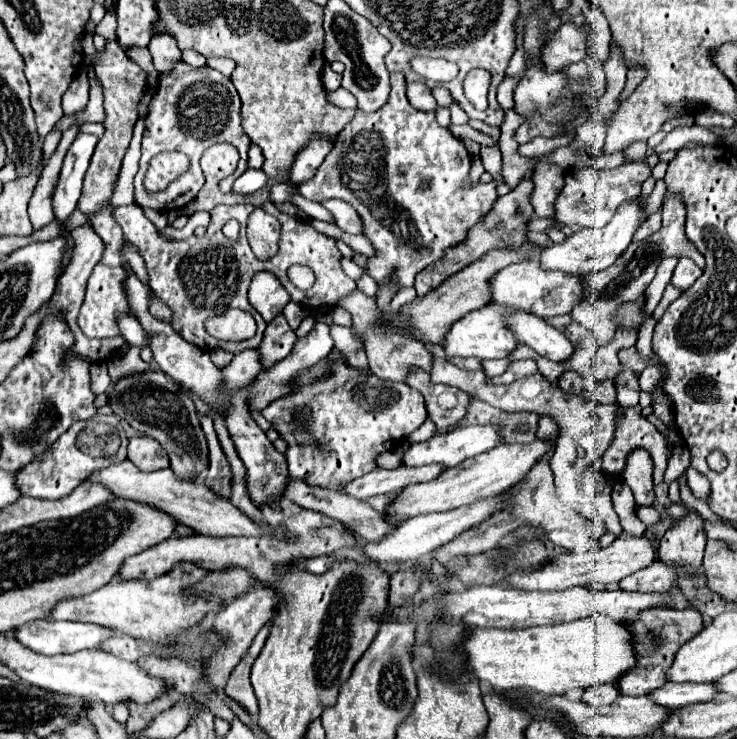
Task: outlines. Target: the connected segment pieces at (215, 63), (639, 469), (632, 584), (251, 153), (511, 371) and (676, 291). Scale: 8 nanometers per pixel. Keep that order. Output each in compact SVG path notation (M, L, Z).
M208 58L208 68L214 68L218 72L222 72L224 76L230 76L232 70L236 68L236 62L228 60L228 58Z
M636 450L628 456L628 466L624 468L624 482L632 488L636 506L652 506L654 490L652 490L652 460L648 452Z
M658 560L652 566L620 580L618 588L624 592L666 592L676 586L676 572L676 568L668 568L668 564Z
M250 144L250 150L248 150L248 166L253 169L261 169L263 162L262 148L256 146L256 144Z
M530 358L530 360L518 360L518 362L510 362L508 364L508 370L502 374L502 376L494 376L494 378L488 378L488 384L510 384L518 378L524 378L528 374L534 374L538 370L536 362Z
M668 284L668 286L666 286L666 290L664 290L664 296L662 296L662 300L660 300L658 308L656 308L656 312L652 314L652 316L654 316L654 320L660 320L660 314L664 314L664 308L668 308L668 304L670 304L672 300L680 298L680 296L682 296L682 290L680 290L680 288L676 288L676 286L672 286L672 284Z

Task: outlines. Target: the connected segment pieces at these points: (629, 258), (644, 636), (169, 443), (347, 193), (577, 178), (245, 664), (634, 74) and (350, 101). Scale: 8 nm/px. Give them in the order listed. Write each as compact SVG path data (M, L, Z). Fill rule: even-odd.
M666 194L664 206L662 206L662 228L656 234L652 234L646 242L632 242L628 246L628 250L624 252L624 256L620 256L620 260L616 260L616 264L612 264L612 268L584 276L582 298L578 304L572 306L570 318L574 322L582 324L588 332L592 332L596 336L598 346L606 346L612 342L612 338L616 334L616 318L614 318L616 312L620 310L622 304L638 300L642 296L646 286L652 282L658 264L664 258L692 256L692 260L700 268L706 266L704 258L700 254L696 254L696 248L692 248L692 244L688 244L688 240L684 240L684 218L686 218L686 206L684 206L682 198L678 194L670 194L670 196Z
M648 608L642 610L634 620L622 622L624 628L632 636L632 648L636 654L636 666L618 678L616 688L624 696L646 696L648 692L666 684L664 672L668 672L668 664L672 664L676 652L684 642L688 642L702 628L702 616L694 608L674 610L674 608Z
M148 370L120 378L108 388L108 406L118 418L126 420L140 434L160 442L170 456L170 468L176 472L176 476L188 480L188 476L198 476L208 468L208 444L200 428L194 402L164 372Z
M392 74L392 92L388 102L376 112L358 112L352 124L344 132L340 132L334 152L326 156L322 166L318 168L314 180L300 186L300 194L312 202L324 202L326 198L340 198L352 204L364 222L364 236L372 240L376 248L376 256L368 258L368 274L382 282L388 276L396 276L398 286L412 286L414 276L422 272L432 262L440 260L446 248L460 244L466 238L470 226L480 220L486 212L490 212L496 200L496 184L476 186L468 180L472 156L464 148L464 144L452 136L448 128L438 126L434 112L420 112L412 108L406 98L406 82L404 76ZM422 182L430 182L428 192L420 192Z
M630 162L618 168L592 170L580 168L566 172L566 184L556 200L556 222L576 228L602 228L614 216L616 208L626 200L636 200L640 196L642 182L652 176L648 162Z
M265 624L264 628L256 634L252 646L248 648L248 654L240 660L240 664L232 670L230 674L230 680L226 684L226 696L234 702L238 702L248 714L252 720L258 718L258 702L256 702L256 696L254 696L254 690L252 690L252 684L250 684L250 668L254 664L254 660L258 658L258 654L262 652L264 648L264 642L270 634L269 624Z
M639 66L628 70L626 84L622 94L620 95L620 101L624 101L628 98L634 92L638 84L643 81L646 75L646 70Z
M344 88L328 92L328 102L334 106L340 106L340 108L356 108L356 98L350 92L346 92Z

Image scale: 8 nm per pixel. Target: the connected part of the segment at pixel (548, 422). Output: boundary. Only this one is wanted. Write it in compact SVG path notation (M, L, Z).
M540 416L536 438L540 438L540 440L548 440L550 444L554 444L554 442L556 442L556 434L558 434L558 428L556 428L556 424L552 424L552 418L548 418L548 416Z

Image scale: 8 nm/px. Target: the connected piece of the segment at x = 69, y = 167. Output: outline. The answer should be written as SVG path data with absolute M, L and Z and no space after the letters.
M78 134L64 158L60 180L52 198L56 220L60 222L66 220L78 204L78 198L82 192L82 180L88 170L96 144L98 144L98 138L94 134Z

